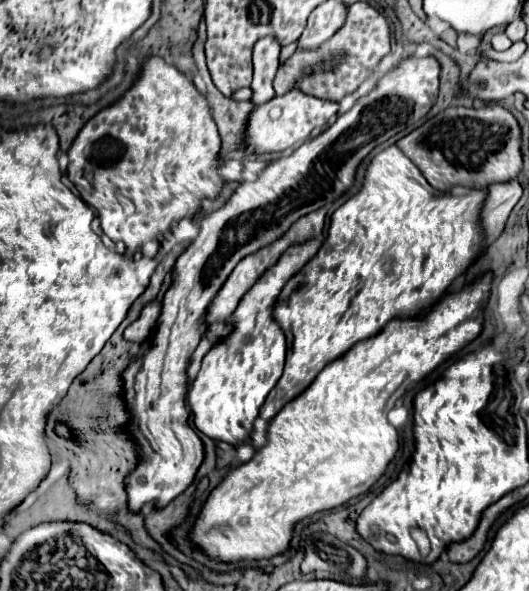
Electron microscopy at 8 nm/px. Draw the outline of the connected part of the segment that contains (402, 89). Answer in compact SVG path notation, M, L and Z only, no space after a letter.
M432 56L404 60L368 96L340 114L318 138L304 142L290 156L272 162L256 182L242 182L228 204L202 222L200 234L174 266L178 276L164 296L158 328L152 334L152 344L148 344L144 360L124 372L138 394L132 400L132 430L142 454L142 462L126 478L130 510L140 510L146 502L166 506L190 486L204 462L204 442L188 424L188 366L194 350L208 332L208 308L224 286L224 280L228 280L244 256L268 246L300 216L318 210L326 202L334 202L348 190L358 164L370 150L426 116L438 96L438 70L440 66Z

